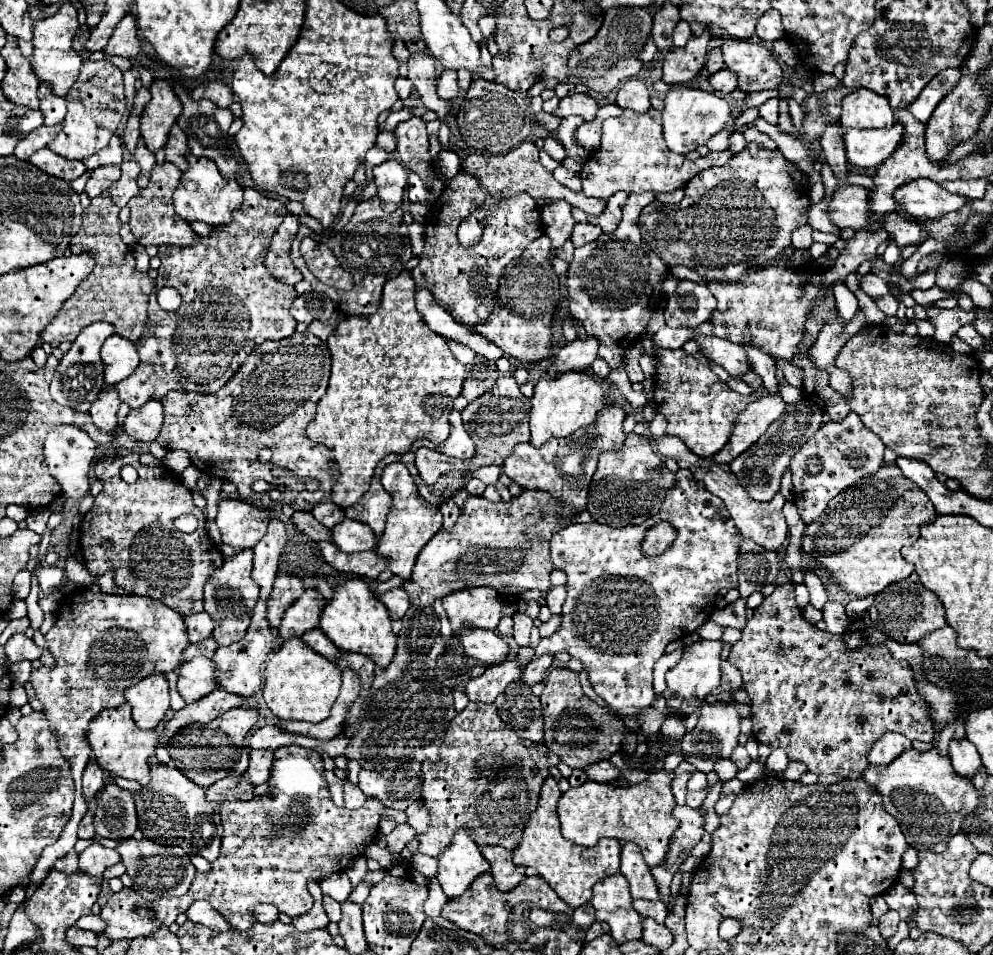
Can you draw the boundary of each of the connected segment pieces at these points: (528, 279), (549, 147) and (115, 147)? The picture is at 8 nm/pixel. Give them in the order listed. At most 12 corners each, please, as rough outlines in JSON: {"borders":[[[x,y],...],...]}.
{"borders":[[[549,238],[501,276],[499,308],[477,334],[505,354],[549,356],[559,304]],[[551,134],[545,150],[557,162],[565,160],[565,146]],[[121,140],[111,142],[85,160],[87,170],[123,162]]]}

